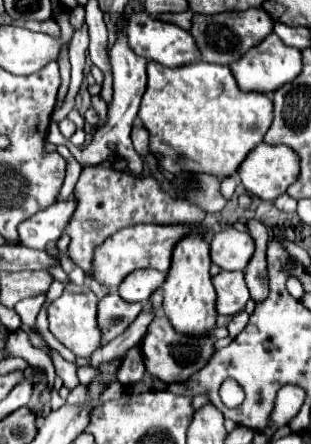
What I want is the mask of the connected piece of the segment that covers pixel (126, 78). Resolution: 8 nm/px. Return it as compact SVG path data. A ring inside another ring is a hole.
M118 23L118 39L116 45L110 49L110 63L112 63L112 73L114 73L114 99L108 105L108 121L98 127L98 131L94 133L92 141L86 147L74 147L69 140L61 134L58 124L51 121L46 133L46 141L56 146L65 145L72 153L72 157L82 165L82 169L86 167L98 167L102 163L106 163L112 157L124 157L130 161L130 171L132 173L142 173L142 159L140 155L134 151L132 147L132 139L130 139L130 129L136 121L138 115L138 107L140 107L140 99L142 93L146 91L146 59L138 57L126 43L126 35L120 29Z

